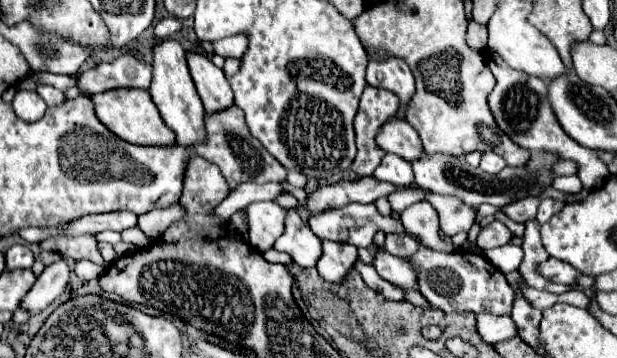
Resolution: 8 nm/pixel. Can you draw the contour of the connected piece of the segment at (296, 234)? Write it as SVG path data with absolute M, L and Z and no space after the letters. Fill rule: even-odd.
M291 210L285 218L285 232L279 242L275 242L275 248L279 252L287 252L293 262L303 268L313 268L323 254L321 240L311 232L307 224L301 222L297 212Z

